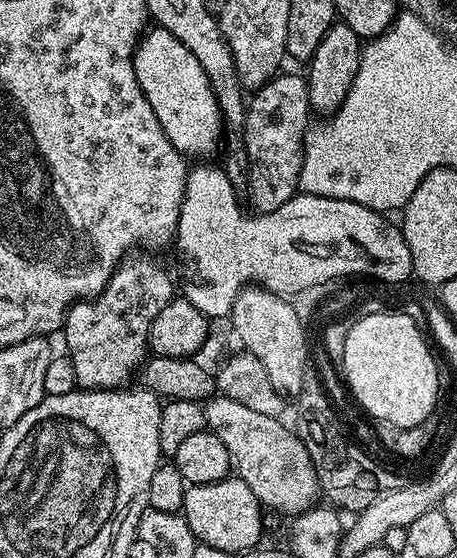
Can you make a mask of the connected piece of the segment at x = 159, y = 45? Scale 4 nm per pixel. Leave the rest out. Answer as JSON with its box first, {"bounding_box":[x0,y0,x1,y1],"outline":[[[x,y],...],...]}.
{"bounding_box":[134,25,223,160],"outline":[[[155,25],[143,33],[134,49],[134,71],[152,112],[156,112],[156,120],[160,120],[160,128],[164,128],[164,136],[182,155],[206,160],[209,154],[219,153],[223,124],[212,84],[200,61],[172,32]]]}

